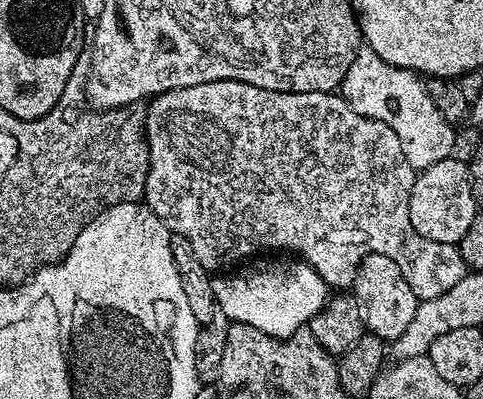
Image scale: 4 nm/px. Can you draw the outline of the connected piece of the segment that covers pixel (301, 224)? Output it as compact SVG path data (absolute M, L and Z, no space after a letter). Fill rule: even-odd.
M214 81L157 93L147 105L148 109L144 113L144 140L148 142L148 174L144 184L143 204L154 211L158 219L162 219L169 233L190 239L190 247L194 247L194 255L205 271L224 271L237 263L259 258L263 249L272 249L268 251L295 255L316 271L333 290L344 291L356 278L356 268L363 257L367 253L377 253L398 263L398 271L402 271L406 283L410 283L410 291L414 291L417 302L438 299L438 295L450 291L466 276L466 262L456 245L434 243L418 235L418 231L414 231L410 223L410 191L416 182L417 170L406 163L406 154L402 152L402 143L398 143L398 135L394 135L394 131L390 131L386 123L378 123L378 119L358 115L358 111L351 109L344 98L335 92L283 93L262 90L261 87L241 81Z

